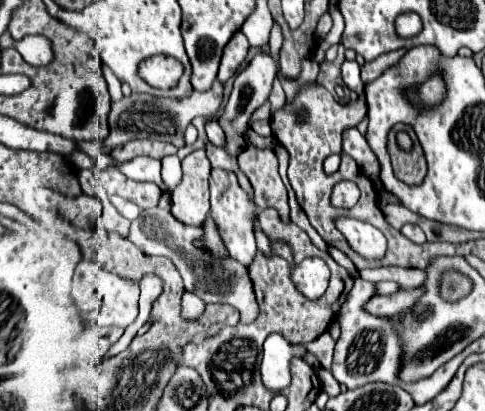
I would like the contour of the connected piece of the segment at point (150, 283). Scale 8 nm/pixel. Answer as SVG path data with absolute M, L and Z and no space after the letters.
M146 276L140 282L140 314L136 318L136 326L144 326L148 316L150 316L150 308L152 308L152 300L158 296L158 292L162 290L162 280L158 276Z

